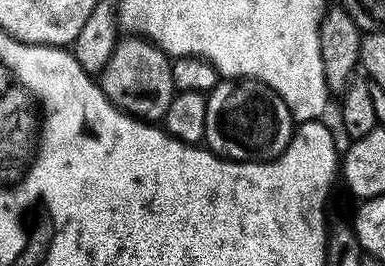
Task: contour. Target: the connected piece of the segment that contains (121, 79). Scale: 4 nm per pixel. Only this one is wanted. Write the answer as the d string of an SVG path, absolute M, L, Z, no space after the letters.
M123 36L113 48L113 56L109 56L109 64L105 64L97 81L105 96L118 110L142 122L159 124L169 104L173 104L173 96L177 92L171 63L172 59L154 42L148 42L142 36Z

